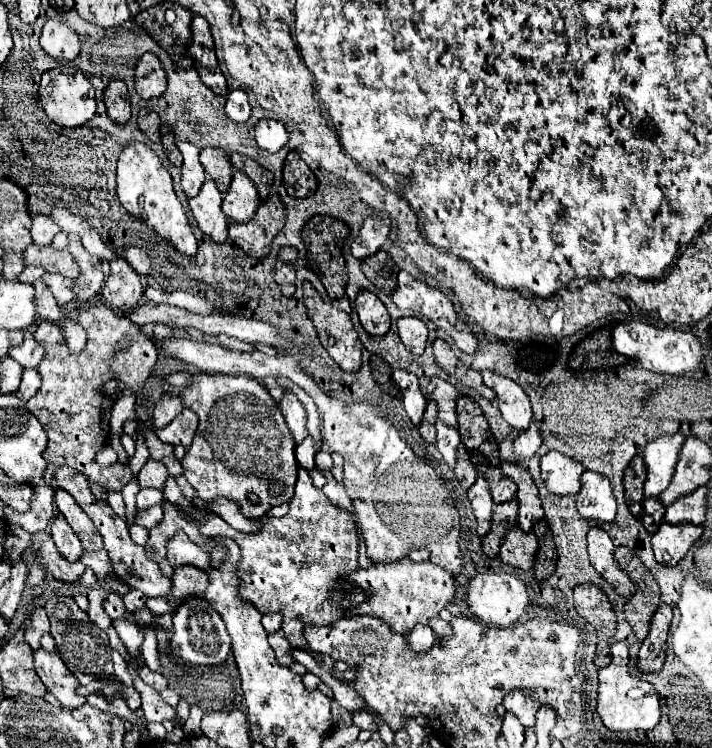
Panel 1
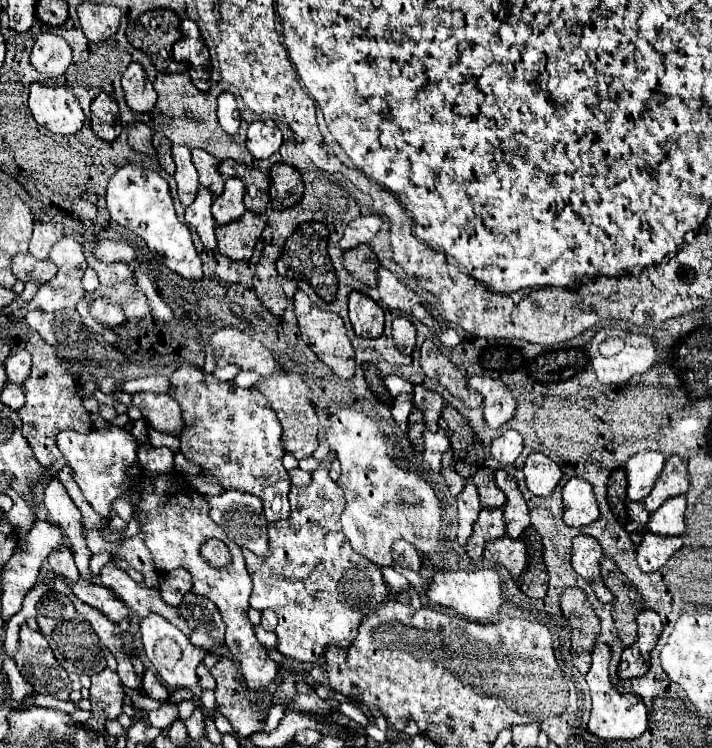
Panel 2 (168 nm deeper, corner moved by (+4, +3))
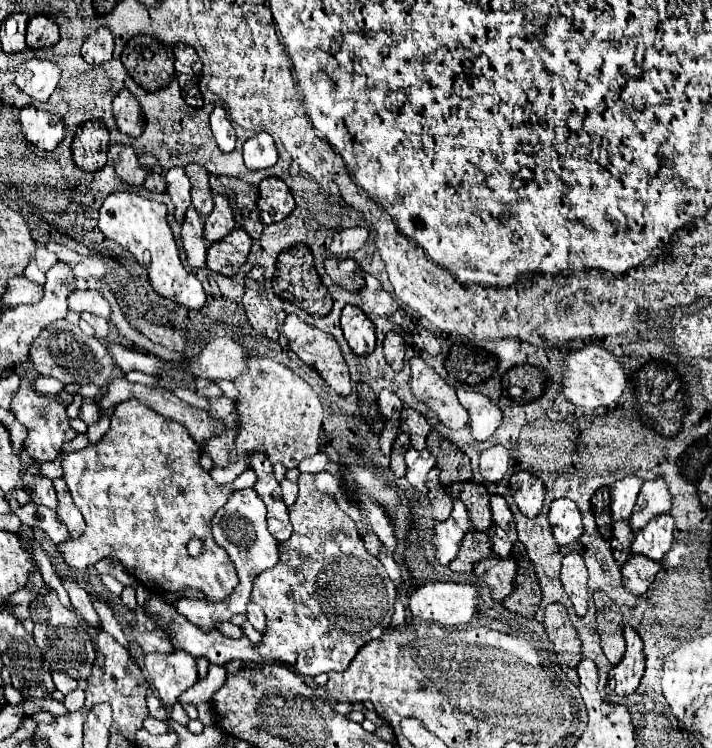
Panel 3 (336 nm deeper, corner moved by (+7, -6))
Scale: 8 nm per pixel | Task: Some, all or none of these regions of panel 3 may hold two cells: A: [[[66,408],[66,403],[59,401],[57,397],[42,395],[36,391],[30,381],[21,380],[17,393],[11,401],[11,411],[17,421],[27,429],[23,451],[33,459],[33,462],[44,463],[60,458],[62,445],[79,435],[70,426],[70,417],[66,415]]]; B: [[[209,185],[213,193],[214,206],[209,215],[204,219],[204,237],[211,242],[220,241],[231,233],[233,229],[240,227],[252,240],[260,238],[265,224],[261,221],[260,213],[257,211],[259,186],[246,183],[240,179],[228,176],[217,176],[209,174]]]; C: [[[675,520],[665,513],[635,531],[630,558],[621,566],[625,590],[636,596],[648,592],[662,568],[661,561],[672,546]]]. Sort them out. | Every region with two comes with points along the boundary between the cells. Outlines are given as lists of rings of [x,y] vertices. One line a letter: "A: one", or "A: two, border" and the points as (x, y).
A: one
B: two, border (214, 195), (220, 193), (228, 200), (232, 210), (233, 221), (237, 226)
C: two, border (631, 553), (636, 552), (660, 562)

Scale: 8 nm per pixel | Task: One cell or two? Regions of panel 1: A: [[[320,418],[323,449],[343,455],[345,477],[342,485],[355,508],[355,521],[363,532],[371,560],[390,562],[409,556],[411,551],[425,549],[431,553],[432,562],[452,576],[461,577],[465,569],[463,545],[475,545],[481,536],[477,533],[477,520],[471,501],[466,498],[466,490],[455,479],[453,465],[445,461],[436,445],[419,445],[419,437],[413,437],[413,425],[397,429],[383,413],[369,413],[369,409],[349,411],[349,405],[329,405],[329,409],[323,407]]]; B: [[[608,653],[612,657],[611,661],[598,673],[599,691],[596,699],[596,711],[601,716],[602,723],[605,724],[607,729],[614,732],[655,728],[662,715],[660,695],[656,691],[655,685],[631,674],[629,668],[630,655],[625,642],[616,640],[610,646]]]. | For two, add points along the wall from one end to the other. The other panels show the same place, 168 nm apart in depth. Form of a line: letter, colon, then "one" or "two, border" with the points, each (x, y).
A: one
B: one

